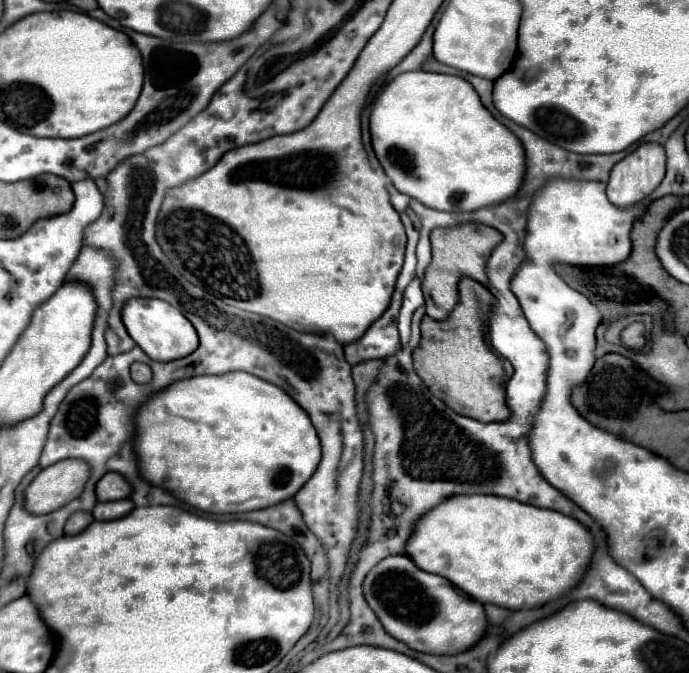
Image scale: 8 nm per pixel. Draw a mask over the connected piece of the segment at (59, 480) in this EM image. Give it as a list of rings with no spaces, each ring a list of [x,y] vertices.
[[[62,460],[44,468],[24,492],[24,508],[30,514],[50,514],[78,498],[88,480],[88,464],[82,460]]]

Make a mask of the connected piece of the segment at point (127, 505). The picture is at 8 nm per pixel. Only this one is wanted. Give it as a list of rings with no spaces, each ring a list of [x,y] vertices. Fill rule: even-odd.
[[[116,500],[116,502],[98,502],[92,508],[94,520],[116,520],[122,518],[124,514],[130,514],[134,508],[132,500]]]

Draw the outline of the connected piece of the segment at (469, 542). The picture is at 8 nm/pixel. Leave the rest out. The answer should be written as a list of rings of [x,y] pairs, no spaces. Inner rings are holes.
[[[456,496],[446,498],[416,522],[412,538],[408,538],[406,554],[432,574],[448,578],[456,588],[464,590],[470,598],[476,598],[482,604],[496,604],[508,610],[522,610],[546,604],[572,586],[584,576],[590,558],[594,552],[590,532],[570,516],[560,512],[534,508],[516,500],[500,496]]]

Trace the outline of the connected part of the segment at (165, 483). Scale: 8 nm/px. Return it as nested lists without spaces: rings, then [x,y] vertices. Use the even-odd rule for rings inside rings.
[[[226,372],[220,376],[194,376],[194,378],[184,378],[184,380],[172,382],[164,390],[152,394],[144,404],[140,404],[140,410],[136,410],[134,418],[136,418],[136,422],[134,422],[136,430],[134,430],[134,448],[132,450],[136,452],[140,476],[144,480],[148,480],[150,484],[154,484],[162,490],[168,490],[178,500],[182,500],[194,508],[200,508],[204,512],[212,512],[212,514],[250,512],[250,510],[268,508],[268,506],[274,506],[278,502],[292,498],[304,486],[304,482],[314,474],[314,470],[320,462],[320,456],[322,456],[320,440],[318,440],[318,434],[316,434],[308,414],[282,388],[278,388],[254,374],[248,374],[248,372]]]

